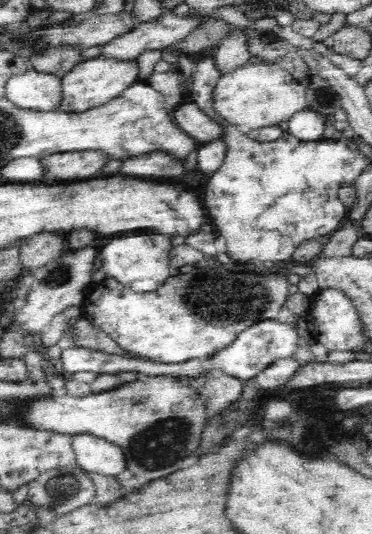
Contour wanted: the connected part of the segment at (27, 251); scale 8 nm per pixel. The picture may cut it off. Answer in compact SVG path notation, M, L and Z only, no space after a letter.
M55 231L33 233L26 237L19 251L19 263L28 273L44 262L52 261L67 248L66 235Z

